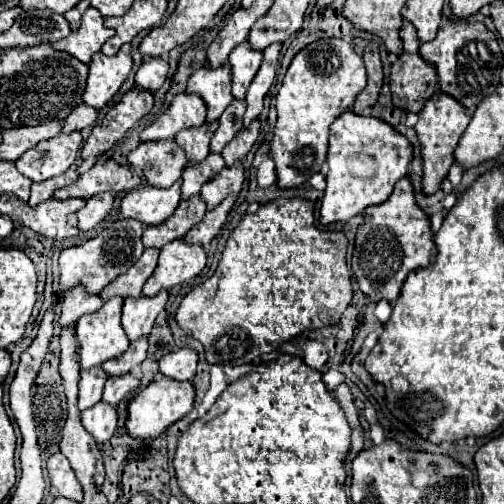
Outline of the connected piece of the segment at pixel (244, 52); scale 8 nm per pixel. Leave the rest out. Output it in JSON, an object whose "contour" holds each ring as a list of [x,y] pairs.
{"contour":[[[248,43],[238,45],[230,53],[230,67],[232,67],[232,95],[234,99],[244,99],[246,91],[258,73],[262,63],[262,53],[252,51]]]}

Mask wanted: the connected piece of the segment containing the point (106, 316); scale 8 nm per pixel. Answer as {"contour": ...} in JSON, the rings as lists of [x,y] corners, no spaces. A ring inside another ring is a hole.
{"contour":[[[110,299],[102,305],[100,311],[92,315],[84,315],[76,323],[76,339],[78,339],[78,363],[80,369],[90,369],[102,365],[108,359],[116,359],[130,345],[122,325],[122,299]]]}

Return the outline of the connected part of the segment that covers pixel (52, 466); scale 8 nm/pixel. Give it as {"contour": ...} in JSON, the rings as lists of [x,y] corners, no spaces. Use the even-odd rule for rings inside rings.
{"contour":[[[56,453],[48,459],[46,467],[48,467],[50,483],[56,489],[56,493],[80,503],[82,501],[82,487],[76,481],[76,475],[74,475],[68,459],[62,453]]]}

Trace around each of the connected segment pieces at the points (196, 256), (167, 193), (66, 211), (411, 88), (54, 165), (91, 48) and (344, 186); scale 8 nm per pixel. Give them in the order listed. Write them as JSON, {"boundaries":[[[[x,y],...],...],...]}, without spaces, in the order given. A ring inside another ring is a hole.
{"boundaries":[[[[184,241],[168,243],[160,249],[158,267],[144,285],[144,297],[154,297],[162,289],[172,289],[196,277],[206,265],[206,251],[200,245],[186,245]]],[[[180,183],[170,189],[144,187],[126,193],[120,203],[120,213],[126,219],[138,219],[144,227],[164,223],[180,203]]],[[[48,199],[36,207],[22,205],[20,213],[20,225],[30,227],[32,231],[48,237],[48,239],[68,239],[76,237],[80,231],[72,223],[70,215],[78,209],[84,207],[84,199],[66,199],[66,201],[56,201]]],[[[402,27],[400,37],[404,41],[404,51],[392,65],[390,73],[392,101],[396,107],[420,113],[424,103],[436,91],[436,71],[420,57],[420,43],[418,35],[414,35],[414,27]]],[[[78,131],[70,135],[60,133],[52,139],[40,141],[34,149],[28,149],[16,161],[16,167],[22,175],[30,177],[32,181],[52,179],[68,171],[68,167],[76,161],[80,149],[82,149],[82,135]]],[[[90,7],[82,15],[82,25],[78,31],[72,31],[68,39],[56,41],[52,47],[56,51],[68,51],[72,57],[76,57],[82,63],[90,63],[92,55],[98,53],[108,37],[112,37],[114,31],[104,27],[104,17],[98,9]]],[[[350,109],[344,111],[330,125],[328,173],[324,199],[320,207],[320,223],[330,225],[336,221],[348,221],[366,207],[386,201],[396,181],[408,175],[410,159],[412,143],[390,123],[380,121],[376,117],[354,115]]]]}

